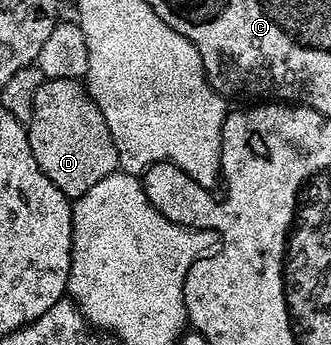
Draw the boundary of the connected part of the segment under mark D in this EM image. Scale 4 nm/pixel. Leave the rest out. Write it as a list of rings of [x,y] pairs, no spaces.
[[[43,78],[32,105],[32,121],[26,127],[26,136],[32,145],[32,157],[36,157],[36,165],[40,165],[44,177],[71,201],[88,193],[96,181],[104,181],[104,177],[119,170],[108,121],[104,121],[104,113],[100,113],[90,92],[77,79]]]

